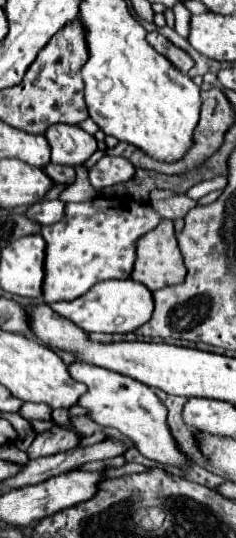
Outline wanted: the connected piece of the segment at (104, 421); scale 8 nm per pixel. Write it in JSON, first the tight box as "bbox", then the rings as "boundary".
{"bbox":[69,362,191,468],"boundary":[[[75,362],[69,366],[69,372],[73,378],[83,382],[89,390],[85,398],[81,398],[81,406],[89,410],[89,416],[103,428],[117,428],[123,436],[135,442],[137,450],[157,462],[159,466],[177,466],[185,468],[191,464],[191,460],[179,450],[175,438],[171,436],[171,430],[167,426],[167,408],[163,402],[153,394],[153,390],[141,382],[133,382],[133,378],[125,378],[123,374],[97,368],[85,362]]]}

